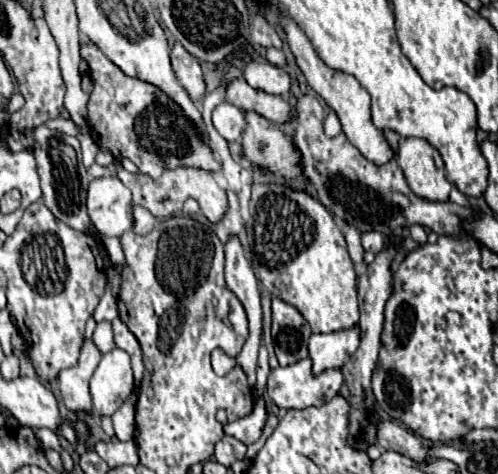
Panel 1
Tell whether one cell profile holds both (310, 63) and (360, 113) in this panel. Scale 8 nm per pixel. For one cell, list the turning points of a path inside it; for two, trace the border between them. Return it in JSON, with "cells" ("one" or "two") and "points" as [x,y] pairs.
{"cells":"one","points":[[329,94]]}

